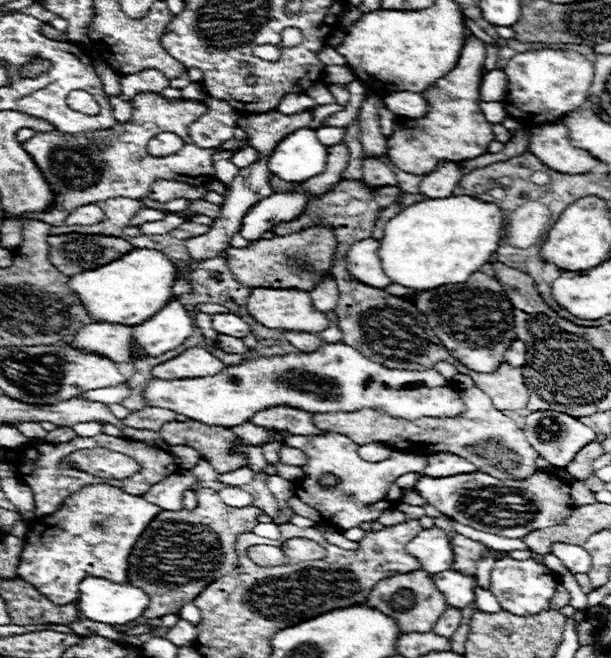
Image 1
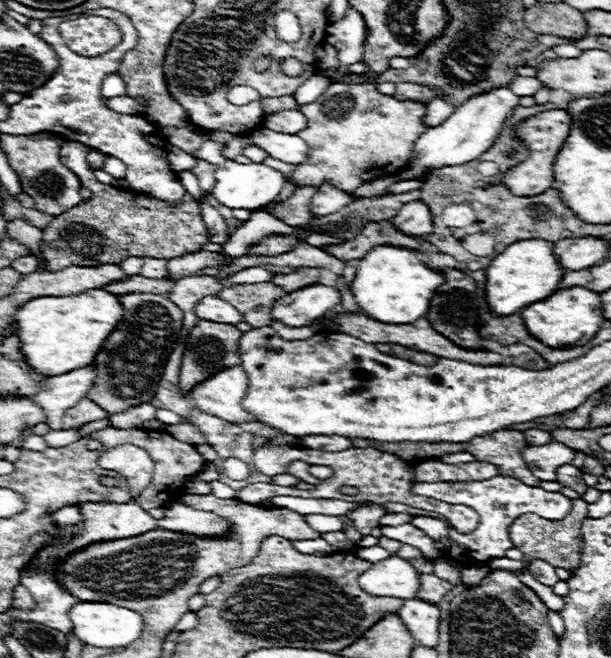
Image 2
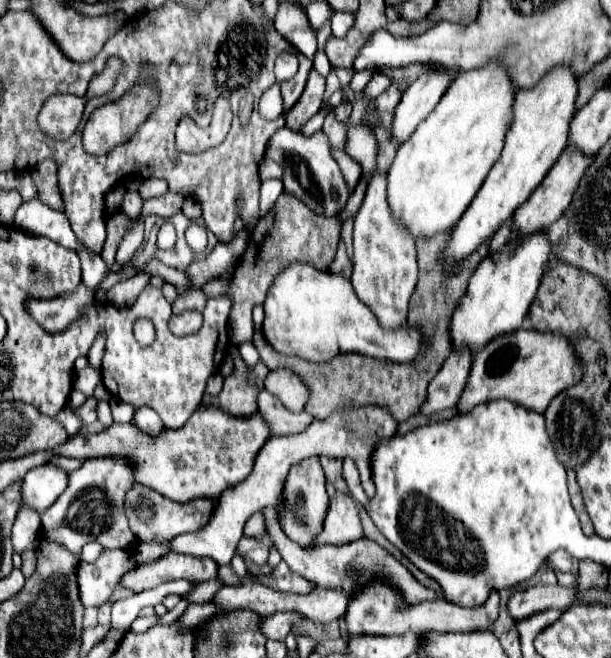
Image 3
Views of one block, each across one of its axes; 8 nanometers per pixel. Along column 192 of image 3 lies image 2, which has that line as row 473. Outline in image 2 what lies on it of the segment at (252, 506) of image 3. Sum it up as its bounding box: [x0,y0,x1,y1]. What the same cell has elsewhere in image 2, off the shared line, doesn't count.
[522,440,576,480]

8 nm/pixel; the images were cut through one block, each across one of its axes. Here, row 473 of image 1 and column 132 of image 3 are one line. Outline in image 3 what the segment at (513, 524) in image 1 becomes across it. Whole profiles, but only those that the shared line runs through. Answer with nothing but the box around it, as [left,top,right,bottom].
[40,458,138,554]

